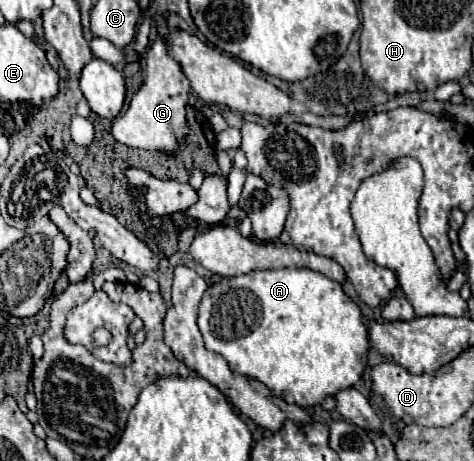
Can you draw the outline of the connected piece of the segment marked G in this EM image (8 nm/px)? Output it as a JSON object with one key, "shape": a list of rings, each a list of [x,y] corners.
{"shape":[[[155,39],[155,43],[145,53],[145,61],[147,61],[145,81],[139,87],[139,91],[131,97],[127,113],[121,119],[113,121],[111,133],[119,143],[123,143],[127,147],[175,155],[177,147],[189,135],[185,107],[187,107],[191,87],[179,67],[179,63],[169,57],[167,45],[163,39]]]}

